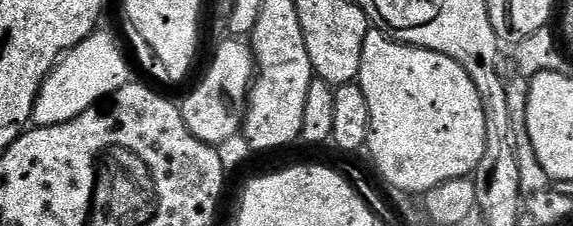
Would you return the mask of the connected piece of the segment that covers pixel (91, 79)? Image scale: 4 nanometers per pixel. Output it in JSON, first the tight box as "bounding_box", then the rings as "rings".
{"bounding_box":[32,30,130,128],"rings":[[[104,30],[95,31],[86,40],[79,42],[79,46],[65,53],[54,66],[53,73],[45,79],[35,102],[32,123],[38,128],[46,128],[71,122],[71,118],[83,114],[83,110],[97,107],[112,92],[130,83],[130,80],[129,64],[116,38]]]}

